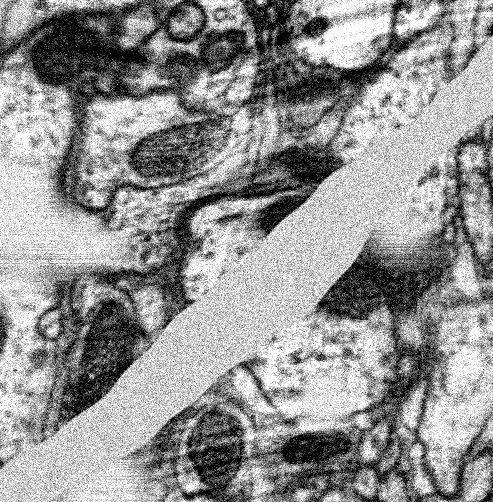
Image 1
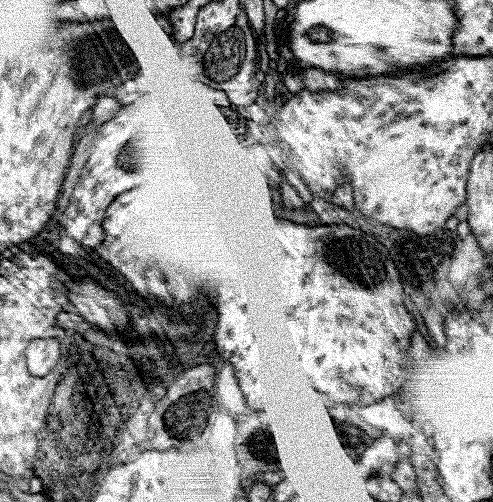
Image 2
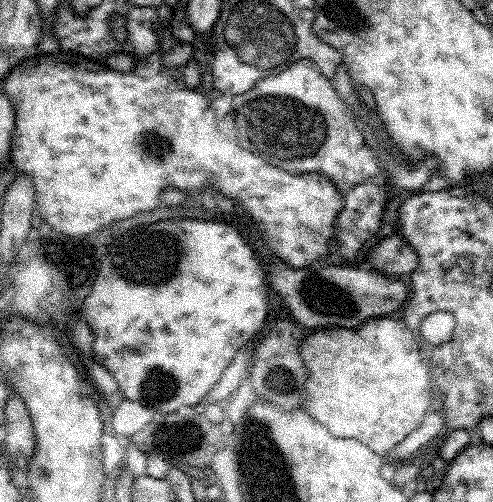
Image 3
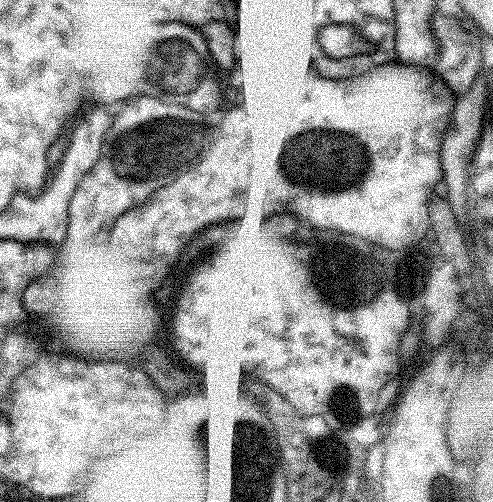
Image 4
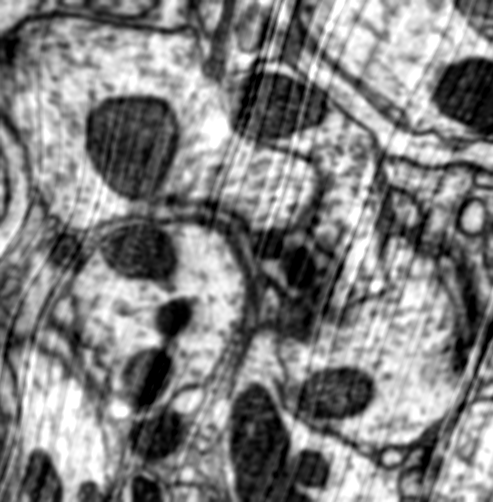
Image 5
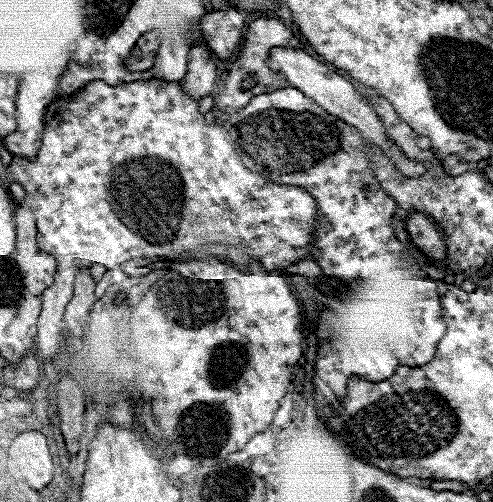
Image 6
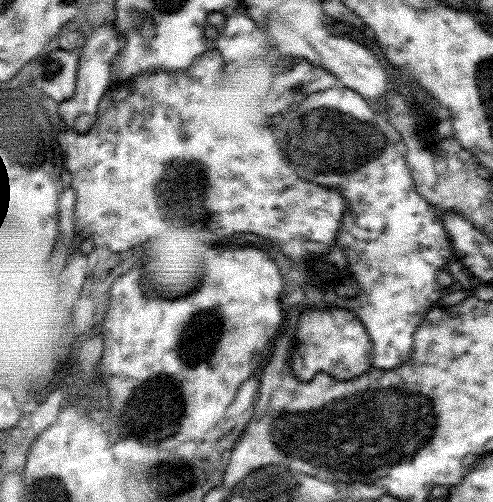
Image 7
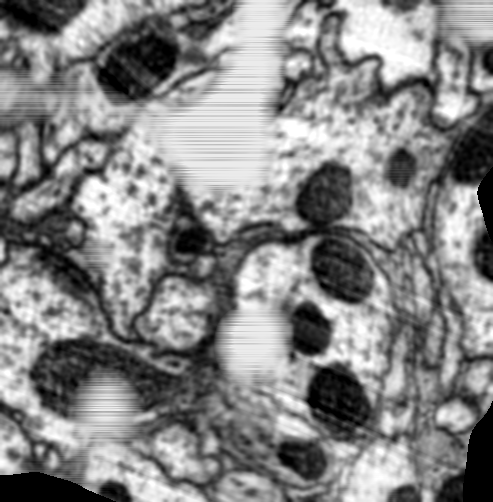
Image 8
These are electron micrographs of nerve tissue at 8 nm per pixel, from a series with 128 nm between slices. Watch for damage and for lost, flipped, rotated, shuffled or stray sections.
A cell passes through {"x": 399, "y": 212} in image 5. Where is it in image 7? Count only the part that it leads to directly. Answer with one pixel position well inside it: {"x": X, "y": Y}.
{"x": 483, "y": 257}

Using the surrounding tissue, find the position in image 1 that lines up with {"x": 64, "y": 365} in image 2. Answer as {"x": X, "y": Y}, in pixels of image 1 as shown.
{"x": 60, "y": 359}

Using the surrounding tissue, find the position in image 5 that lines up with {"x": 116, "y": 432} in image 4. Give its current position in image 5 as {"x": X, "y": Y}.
{"x": 335, "y": 394}

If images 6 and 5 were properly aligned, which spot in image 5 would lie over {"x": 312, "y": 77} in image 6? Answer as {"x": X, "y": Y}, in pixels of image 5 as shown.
{"x": 290, "y": 47}

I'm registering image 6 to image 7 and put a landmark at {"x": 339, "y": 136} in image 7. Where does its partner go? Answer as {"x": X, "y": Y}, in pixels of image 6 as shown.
{"x": 283, "y": 132}

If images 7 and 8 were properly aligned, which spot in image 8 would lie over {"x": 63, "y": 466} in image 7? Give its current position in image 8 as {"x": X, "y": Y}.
{"x": 391, "y": 464}

